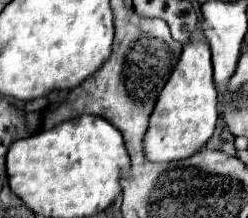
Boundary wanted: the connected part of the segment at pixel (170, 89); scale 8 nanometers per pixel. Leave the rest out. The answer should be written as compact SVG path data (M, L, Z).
M189 41L183 47L179 63L175 65L169 81L161 89L149 127L145 131L143 151L153 163L169 163L195 155L213 135L217 125L217 91L213 85L211 49L207 41Z

